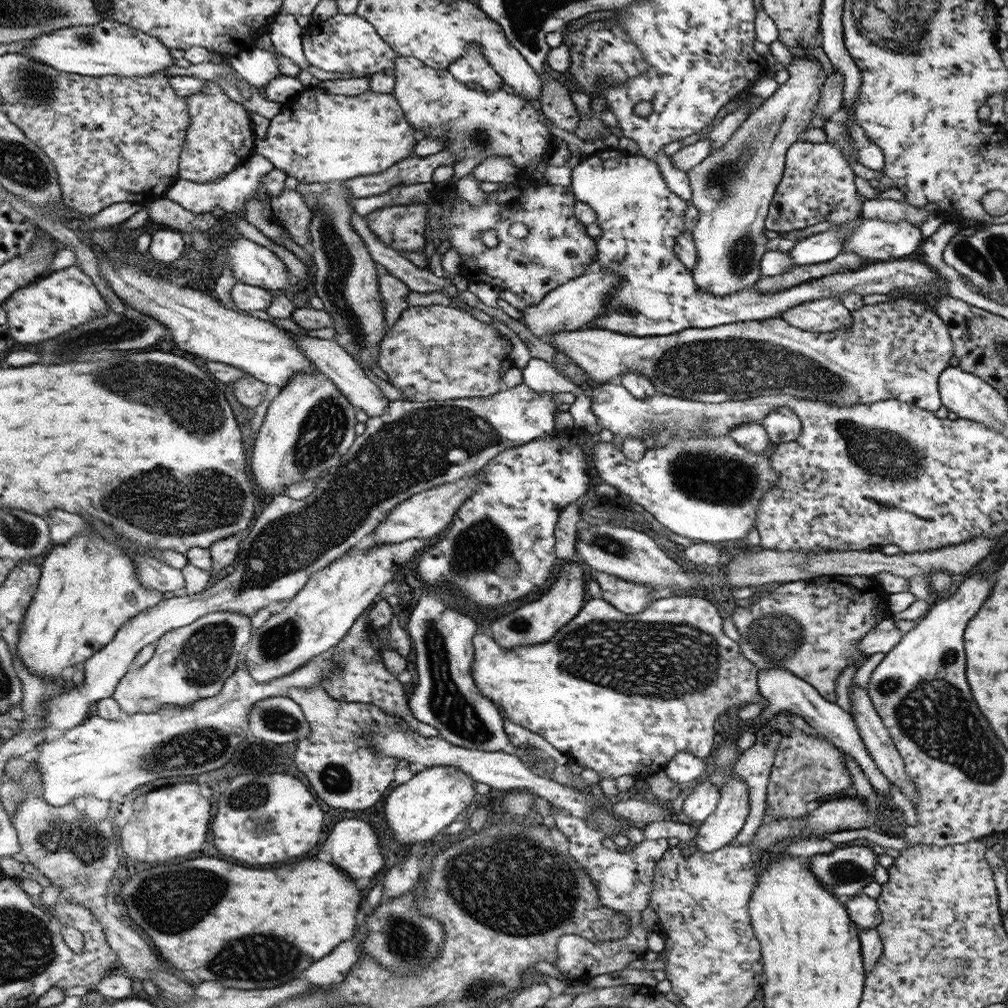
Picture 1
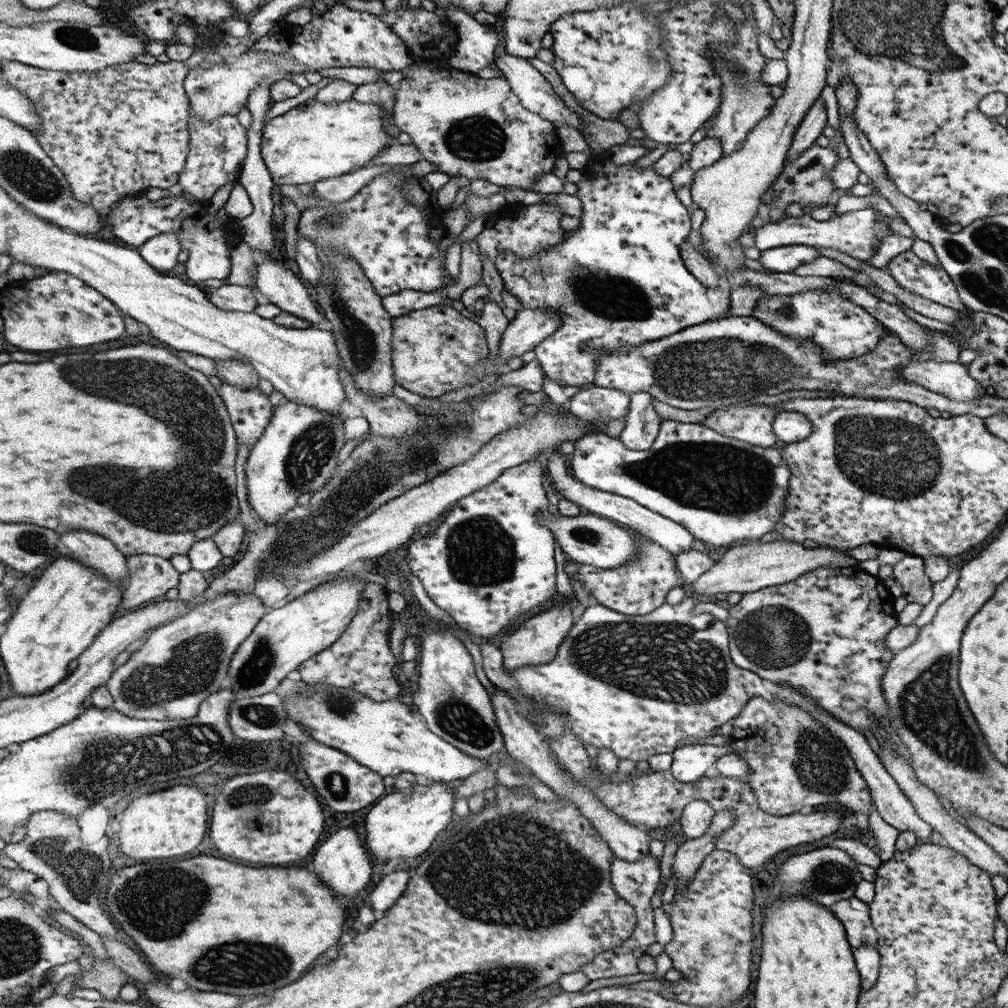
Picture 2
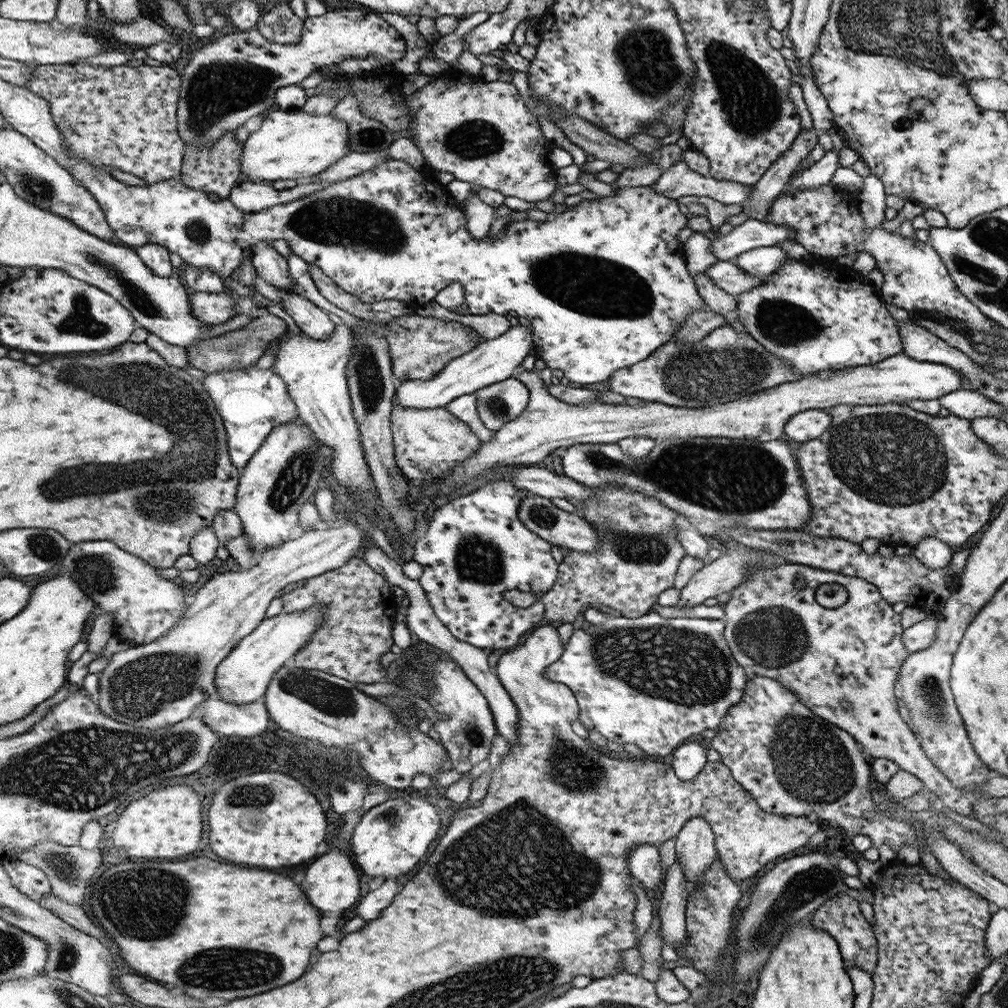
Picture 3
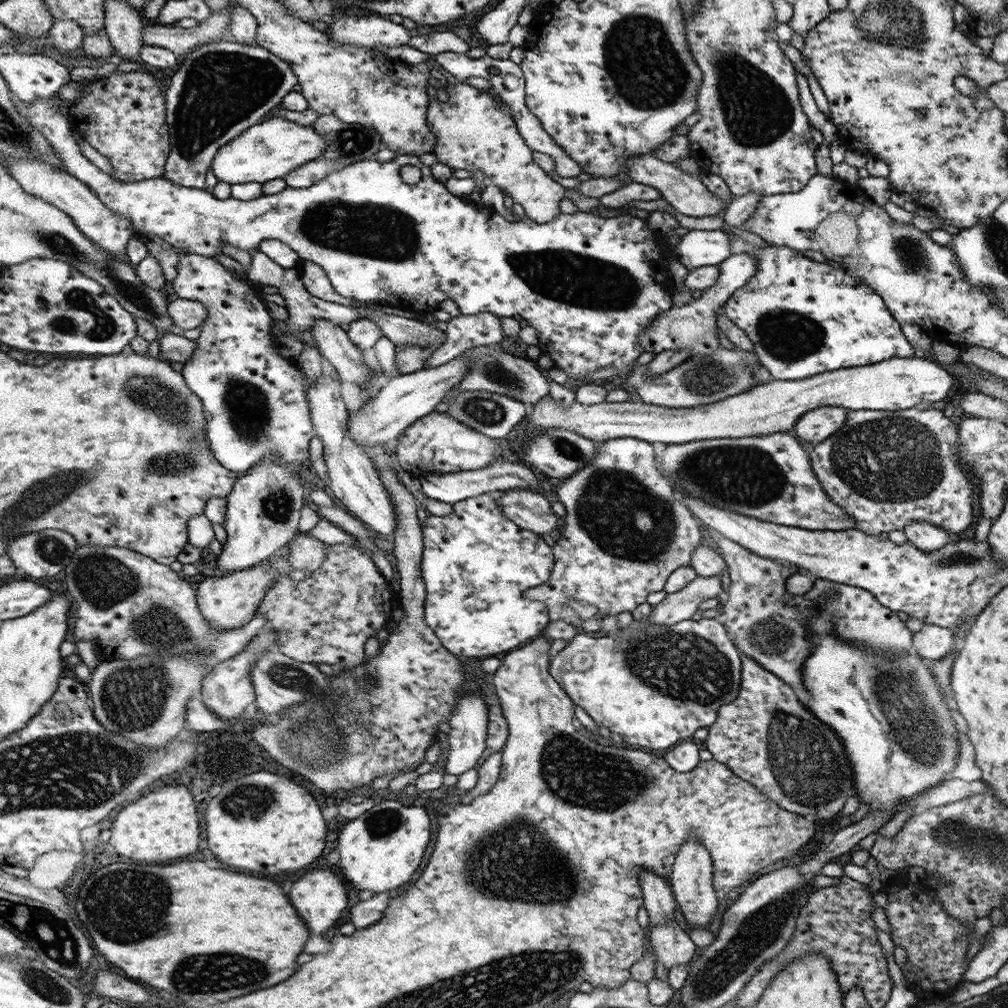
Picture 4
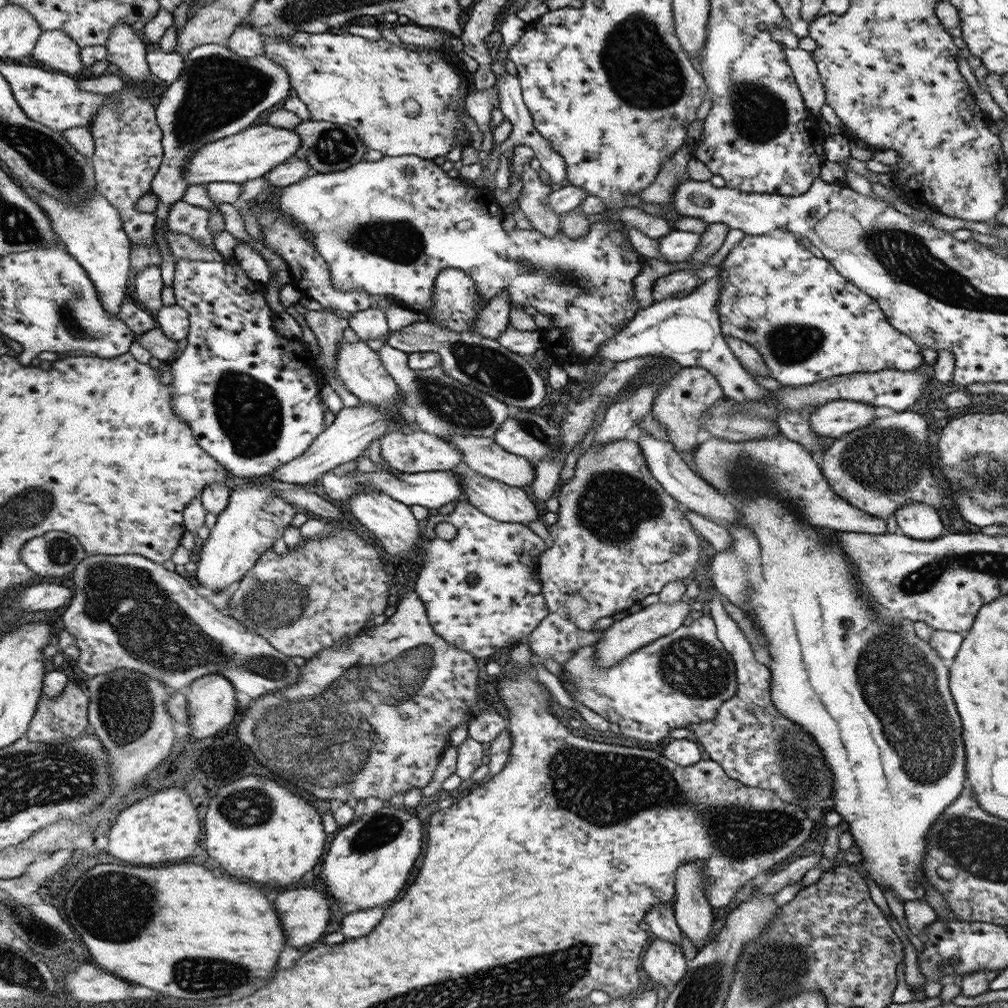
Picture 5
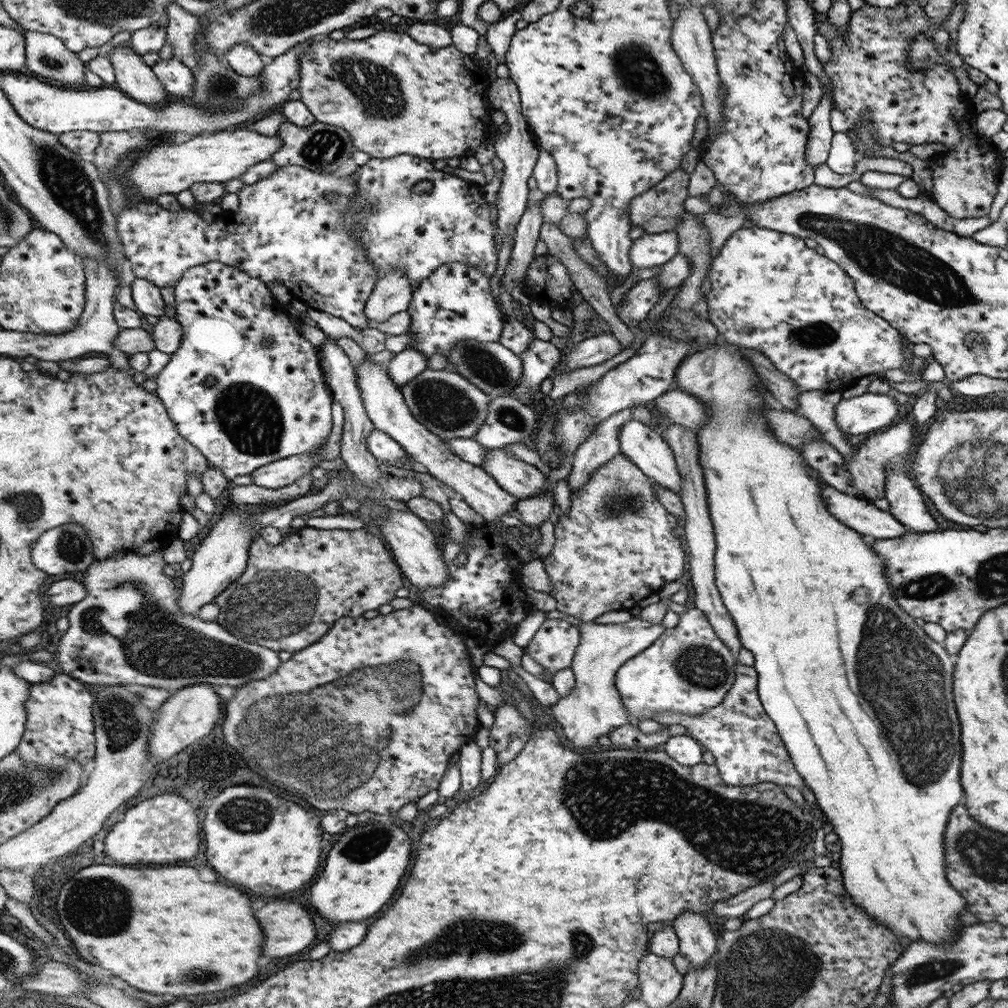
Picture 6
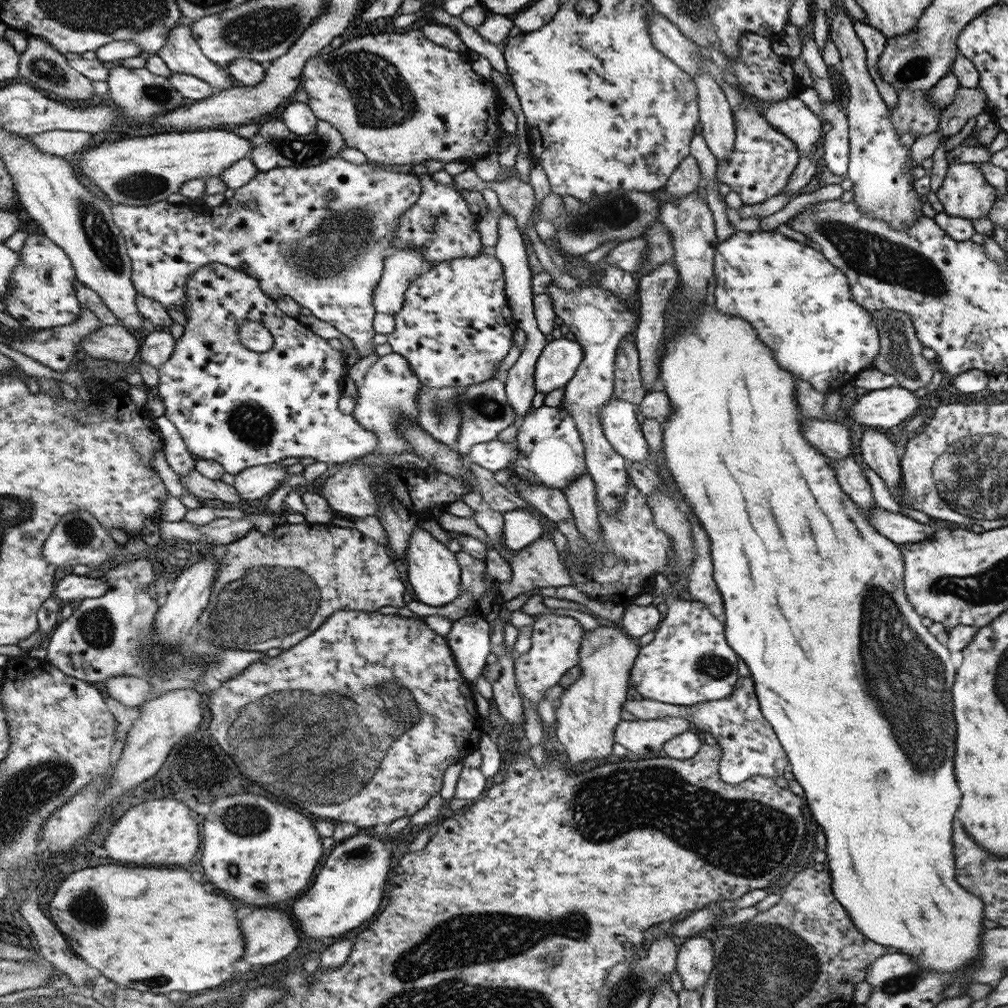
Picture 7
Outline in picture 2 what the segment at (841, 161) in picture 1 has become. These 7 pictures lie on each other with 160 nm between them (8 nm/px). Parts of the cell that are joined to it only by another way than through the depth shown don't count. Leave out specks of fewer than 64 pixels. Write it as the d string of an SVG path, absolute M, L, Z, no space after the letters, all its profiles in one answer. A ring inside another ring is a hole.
M814 144L808 147L808 150L798 154L793 161L788 161L786 167L783 167L782 174L775 180L774 187L772 187L775 199L769 204L768 222L778 222L788 217L786 208L794 202L801 204L805 214L809 214L812 207L828 206L832 192L836 190L829 177L829 172L836 166L838 159L838 154L832 148Z

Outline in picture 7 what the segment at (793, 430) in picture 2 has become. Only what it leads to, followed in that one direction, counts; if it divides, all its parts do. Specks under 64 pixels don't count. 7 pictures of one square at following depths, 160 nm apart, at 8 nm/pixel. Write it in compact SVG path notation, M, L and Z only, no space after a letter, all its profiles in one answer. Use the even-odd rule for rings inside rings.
M900 386L868 391L852 405L849 416L853 422L864 427L892 428L906 418L911 419L929 402L921 399L921 393Z

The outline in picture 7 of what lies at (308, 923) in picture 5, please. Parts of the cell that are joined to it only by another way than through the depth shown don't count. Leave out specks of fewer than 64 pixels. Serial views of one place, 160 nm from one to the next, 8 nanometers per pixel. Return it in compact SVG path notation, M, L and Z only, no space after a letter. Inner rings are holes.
M254 910L244 918L244 936L248 936L248 964L274 964L294 952L300 944L300 932L292 918L280 910Z

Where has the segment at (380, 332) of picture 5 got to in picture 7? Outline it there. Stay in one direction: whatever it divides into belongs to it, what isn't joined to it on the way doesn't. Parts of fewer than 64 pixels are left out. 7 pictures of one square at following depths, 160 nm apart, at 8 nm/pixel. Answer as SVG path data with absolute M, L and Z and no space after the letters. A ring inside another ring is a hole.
M416 249L393 250L386 258L383 278L375 289L376 312L396 315L403 308L404 293L426 272L426 259Z

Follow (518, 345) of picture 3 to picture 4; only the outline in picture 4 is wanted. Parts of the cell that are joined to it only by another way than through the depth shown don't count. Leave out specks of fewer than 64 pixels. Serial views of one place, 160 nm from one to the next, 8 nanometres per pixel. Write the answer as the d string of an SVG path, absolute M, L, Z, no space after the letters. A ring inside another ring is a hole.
M456 357L436 368L399 375L389 380L376 396L366 400L356 412L351 414L349 431L357 445L364 448L395 441L412 423L430 415L434 408L446 399L452 389L457 388L469 371L473 360L468 357Z

